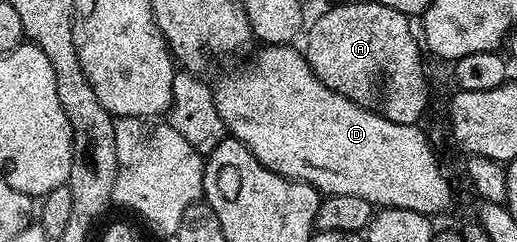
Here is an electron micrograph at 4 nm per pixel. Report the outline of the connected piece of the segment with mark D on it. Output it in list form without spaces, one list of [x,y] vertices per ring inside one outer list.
[[[292,43],[265,44],[250,64],[227,73],[212,86],[215,110],[225,123],[226,133],[243,142],[263,166],[291,180],[304,180],[322,194],[355,194],[355,198],[367,198],[381,208],[406,208],[426,214],[443,211],[453,200],[453,188],[437,169],[437,156],[420,127],[391,122],[331,90],[313,73],[304,51],[296,52],[293,47]]]

